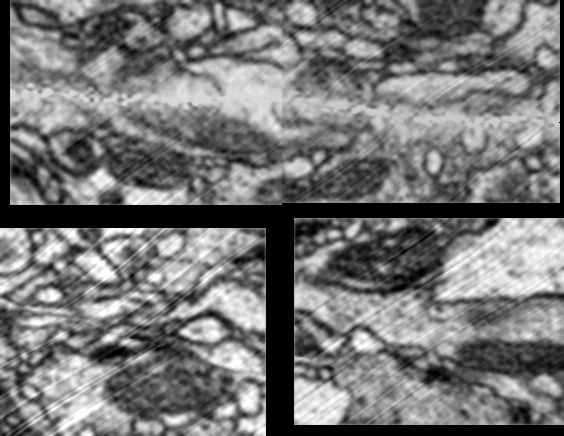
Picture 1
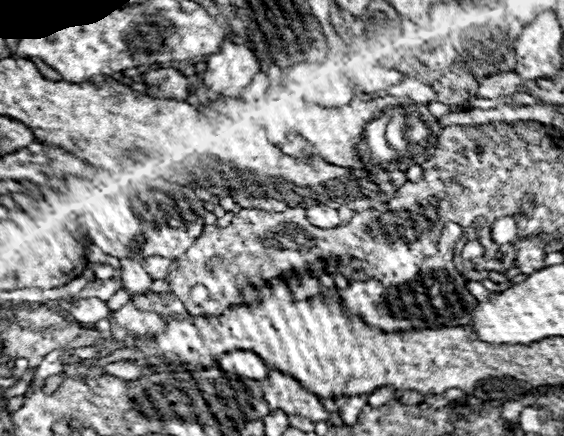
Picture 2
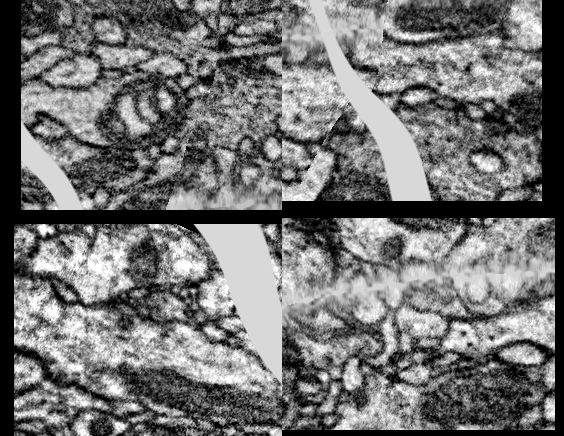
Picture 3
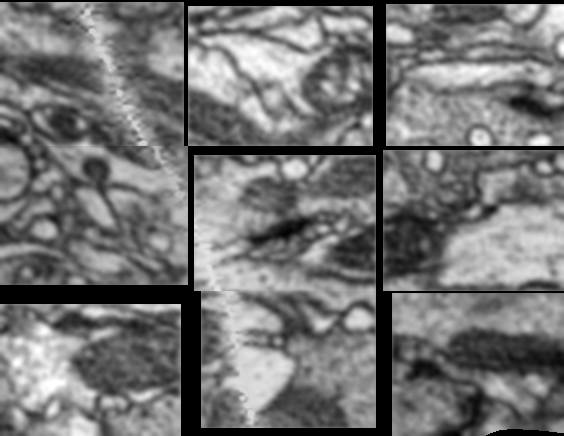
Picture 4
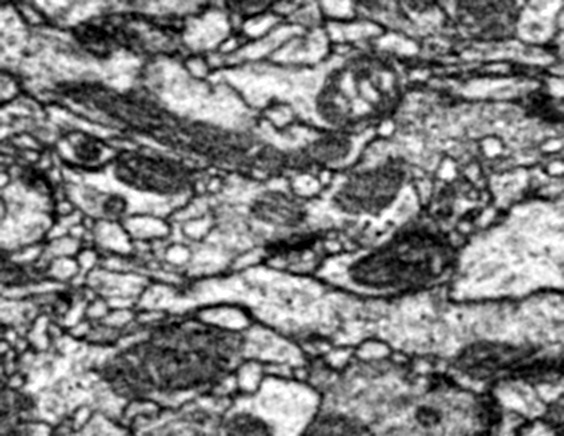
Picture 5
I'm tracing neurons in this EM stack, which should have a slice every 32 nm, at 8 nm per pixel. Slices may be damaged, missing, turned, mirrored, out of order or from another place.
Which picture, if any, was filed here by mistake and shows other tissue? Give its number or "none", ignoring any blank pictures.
none

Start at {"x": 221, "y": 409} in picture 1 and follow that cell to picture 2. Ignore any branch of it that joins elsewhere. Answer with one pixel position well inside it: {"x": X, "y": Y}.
{"x": 256, "y": 429}

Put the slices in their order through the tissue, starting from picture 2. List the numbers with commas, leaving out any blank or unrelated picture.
2, 3, 5, 4, 1

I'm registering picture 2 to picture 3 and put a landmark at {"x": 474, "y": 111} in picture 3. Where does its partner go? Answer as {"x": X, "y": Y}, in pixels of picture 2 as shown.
{"x": 438, "y": 401}

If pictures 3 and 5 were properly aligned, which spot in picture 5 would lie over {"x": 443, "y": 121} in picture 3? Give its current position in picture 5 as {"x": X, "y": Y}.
{"x": 390, "y": 375}

